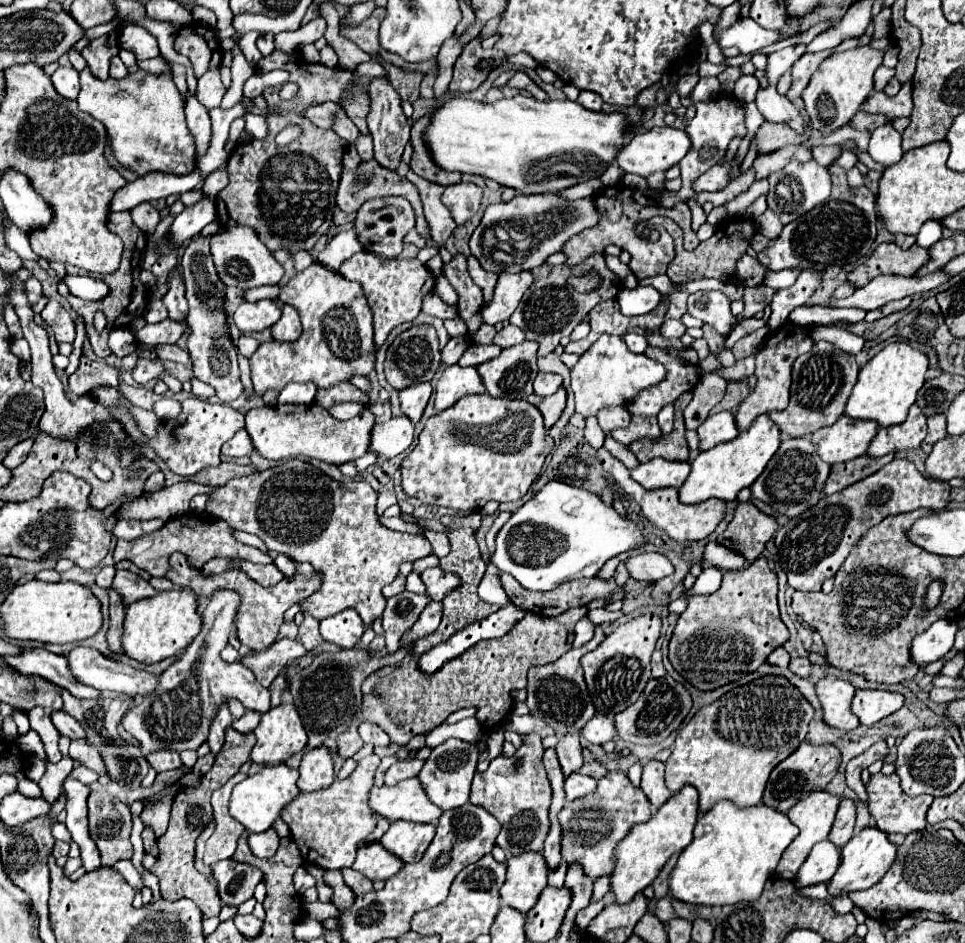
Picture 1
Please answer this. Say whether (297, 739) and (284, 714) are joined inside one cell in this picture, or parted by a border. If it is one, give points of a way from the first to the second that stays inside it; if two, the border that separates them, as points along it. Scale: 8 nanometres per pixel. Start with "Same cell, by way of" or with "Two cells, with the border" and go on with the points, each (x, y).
Same cell, by way of (285, 730)

